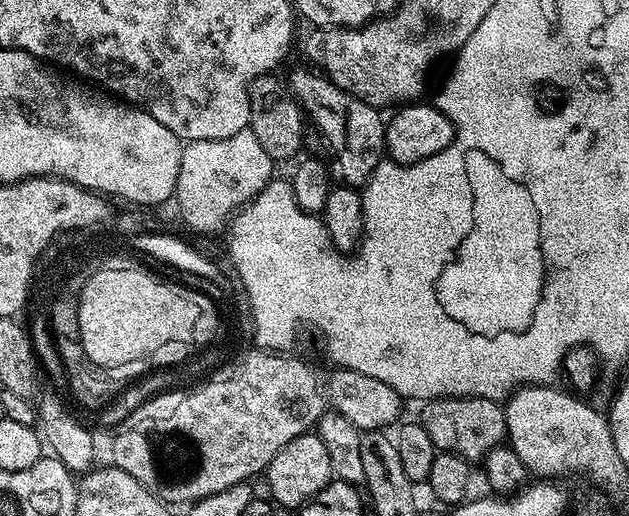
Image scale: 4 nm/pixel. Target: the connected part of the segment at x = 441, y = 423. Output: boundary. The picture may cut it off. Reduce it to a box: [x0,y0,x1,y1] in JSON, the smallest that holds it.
[419,395,509,465]

